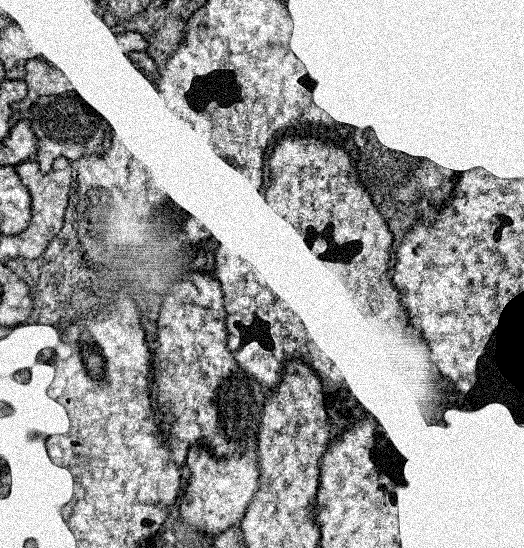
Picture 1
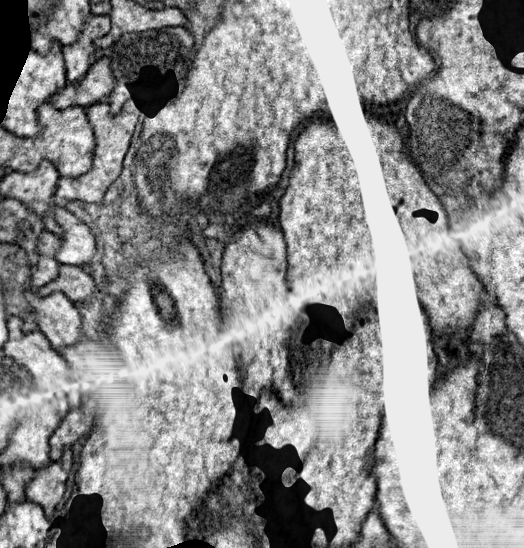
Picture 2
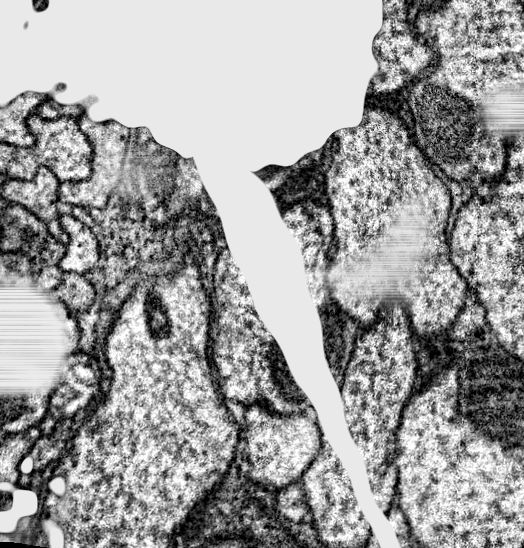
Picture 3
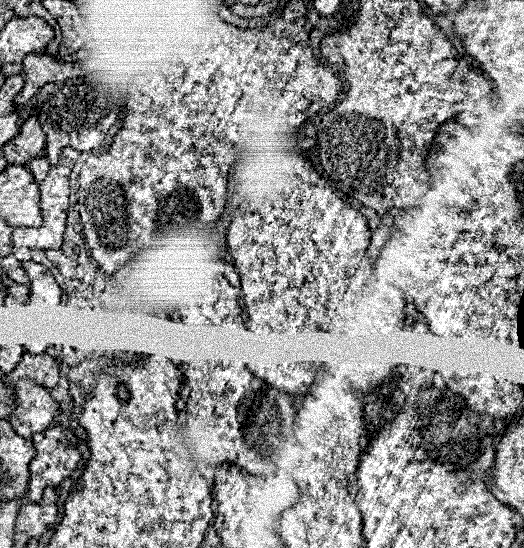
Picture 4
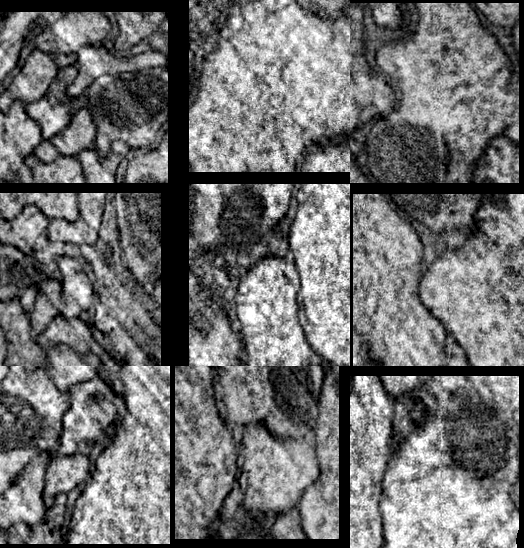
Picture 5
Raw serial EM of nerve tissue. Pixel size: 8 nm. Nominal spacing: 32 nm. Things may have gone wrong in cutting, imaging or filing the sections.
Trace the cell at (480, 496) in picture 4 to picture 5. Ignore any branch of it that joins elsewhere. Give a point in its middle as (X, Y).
(457, 541)

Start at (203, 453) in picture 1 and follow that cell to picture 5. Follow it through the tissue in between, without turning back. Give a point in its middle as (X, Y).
(277, 474)

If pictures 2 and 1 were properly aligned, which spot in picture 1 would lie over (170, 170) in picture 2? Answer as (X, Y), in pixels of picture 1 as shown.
(109, 224)

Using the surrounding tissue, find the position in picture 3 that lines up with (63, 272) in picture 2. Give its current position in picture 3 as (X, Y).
(63, 279)

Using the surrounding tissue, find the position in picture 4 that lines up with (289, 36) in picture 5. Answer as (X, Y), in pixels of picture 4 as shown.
(214, 53)

